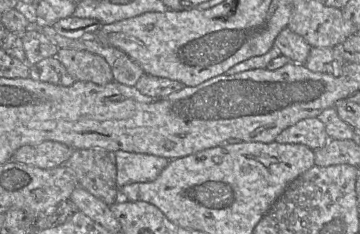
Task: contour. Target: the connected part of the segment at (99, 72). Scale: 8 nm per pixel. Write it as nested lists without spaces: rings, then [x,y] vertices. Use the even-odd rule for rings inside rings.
[[[60,48],[56,54],[75,81],[105,85],[114,81],[111,67],[100,55],[88,51]]]

